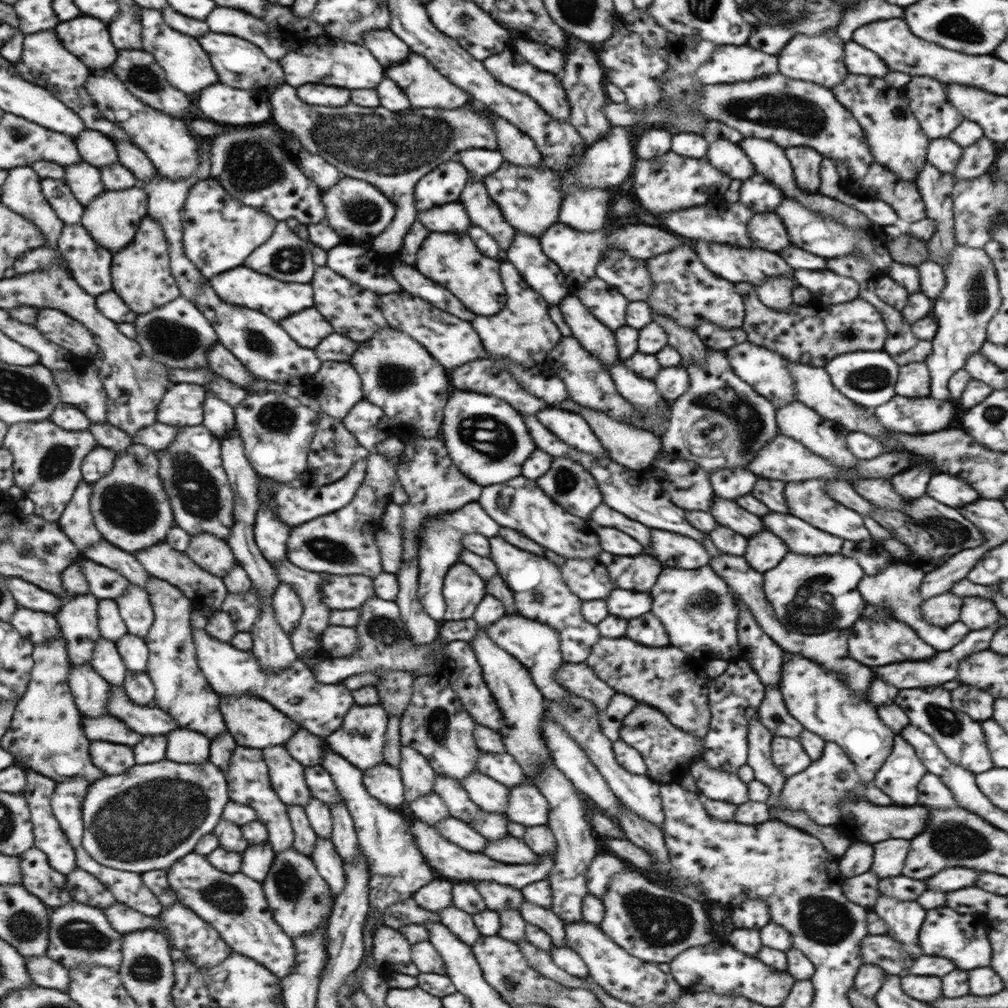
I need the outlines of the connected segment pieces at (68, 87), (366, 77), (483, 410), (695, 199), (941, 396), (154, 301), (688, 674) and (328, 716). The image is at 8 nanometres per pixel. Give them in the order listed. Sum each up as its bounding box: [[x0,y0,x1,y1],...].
[[11,29,131,142],[280,34,385,91],[440,389,537,487],[630,150,732,216],[924,243,1002,401],[111,216,181,315],[585,636,712,738],[193,629,355,740]]

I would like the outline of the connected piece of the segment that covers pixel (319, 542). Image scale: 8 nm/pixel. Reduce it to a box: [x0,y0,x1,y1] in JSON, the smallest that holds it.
[286,454,398,579]

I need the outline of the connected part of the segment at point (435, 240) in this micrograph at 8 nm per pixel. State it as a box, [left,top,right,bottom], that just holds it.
[415,232,506,316]

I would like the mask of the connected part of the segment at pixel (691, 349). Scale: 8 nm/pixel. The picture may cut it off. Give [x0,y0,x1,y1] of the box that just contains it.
[652,313,707,364]

